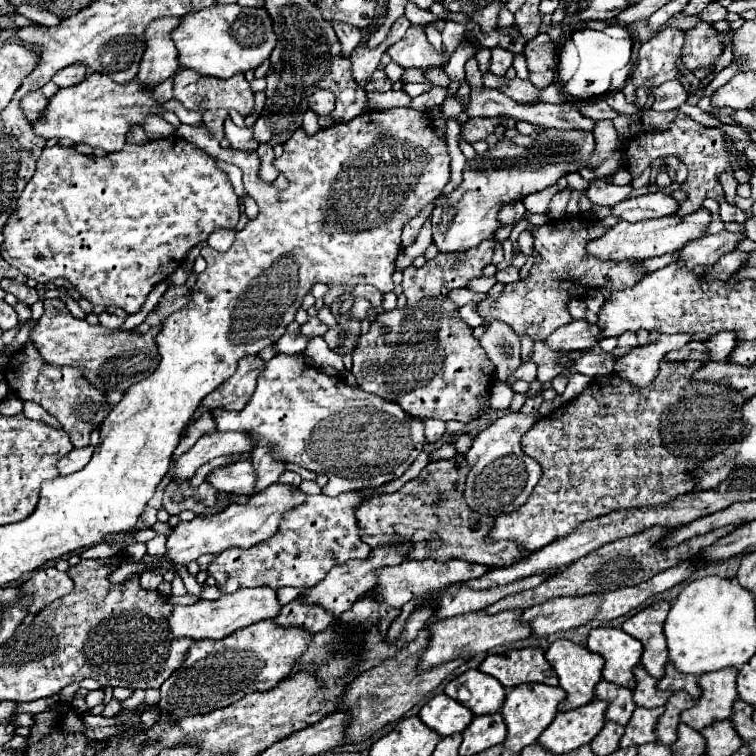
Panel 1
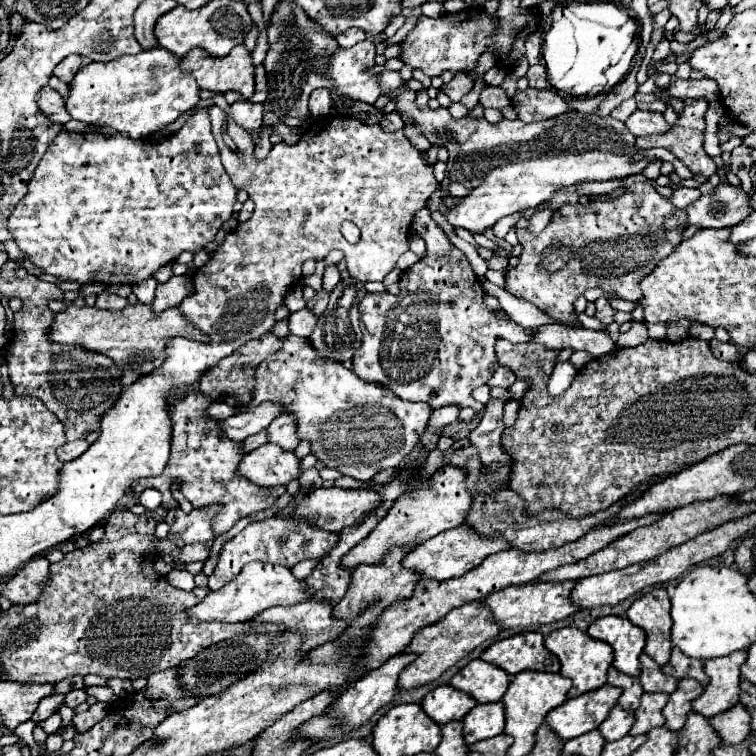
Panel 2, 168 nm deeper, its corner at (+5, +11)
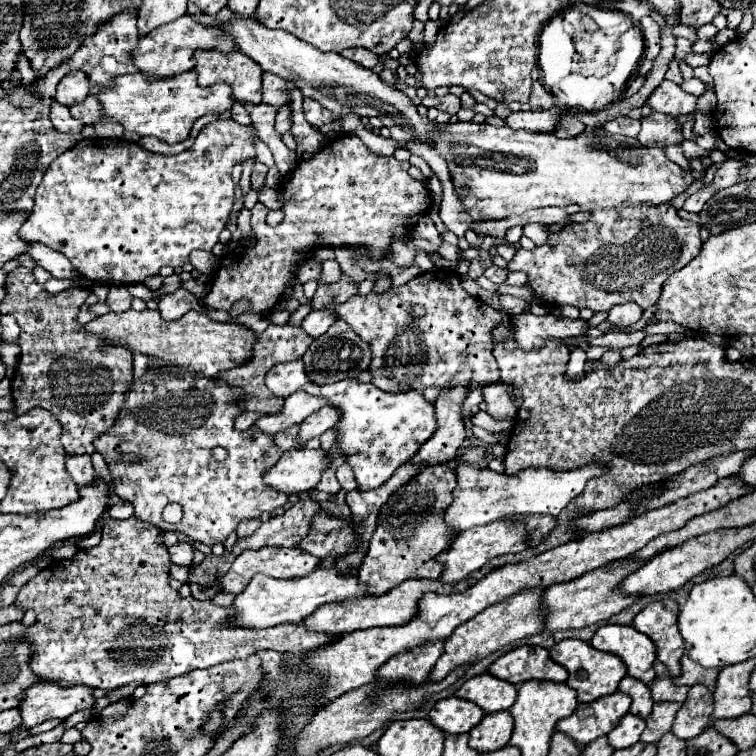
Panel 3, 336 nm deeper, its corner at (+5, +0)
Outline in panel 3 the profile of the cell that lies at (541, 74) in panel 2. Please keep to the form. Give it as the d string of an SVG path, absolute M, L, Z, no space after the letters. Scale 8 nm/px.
M534 81L534 85L532 85L532 93L530 93L530 101L528 103L530 103L532 111L546 111L546 109L554 107L552 95L538 81Z

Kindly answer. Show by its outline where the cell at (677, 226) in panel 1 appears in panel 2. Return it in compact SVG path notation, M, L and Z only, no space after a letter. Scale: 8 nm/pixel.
M718 184L712 192L702 194L694 204L690 204L684 212L688 218L688 226L700 228L728 228L744 220L752 208L748 204L748 194L730 184Z

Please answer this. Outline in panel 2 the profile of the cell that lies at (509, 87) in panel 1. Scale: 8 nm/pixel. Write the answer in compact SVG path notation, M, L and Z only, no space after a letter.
M536 88L516 90L516 94L512 96L512 106L522 122L548 120L570 110L566 100L558 92L552 92L548 88L544 92Z

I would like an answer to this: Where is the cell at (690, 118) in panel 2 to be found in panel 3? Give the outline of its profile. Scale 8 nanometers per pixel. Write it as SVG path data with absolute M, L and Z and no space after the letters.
M708 89L702 97L698 97L698 111L700 113L710 113L716 107L716 95L712 89Z

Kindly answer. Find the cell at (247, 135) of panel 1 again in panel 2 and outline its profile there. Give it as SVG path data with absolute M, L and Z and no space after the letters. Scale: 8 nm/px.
M240 98L230 106L230 116L244 130L256 130L262 124L262 104L252 104L250 100Z

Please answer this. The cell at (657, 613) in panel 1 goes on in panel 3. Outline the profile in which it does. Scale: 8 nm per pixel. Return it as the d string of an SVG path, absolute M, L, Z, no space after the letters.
M662 599L650 603L634 619L634 629L648 635L656 649L658 659L668 667L670 675L680 675L680 659L684 655L684 641L678 631L680 607L674 599Z

